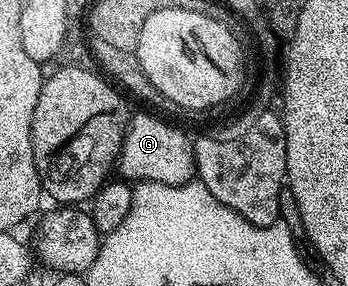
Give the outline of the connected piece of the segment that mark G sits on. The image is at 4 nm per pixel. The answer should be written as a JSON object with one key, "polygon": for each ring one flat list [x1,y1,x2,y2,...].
{"polygon":[[133,113,129,117,128,127,124,133,124,143,120,149,118,159,119,177,132,184,137,182,157,182,158,184,166,184,167,186,181,186,182,184,193,181,196,178,196,157,194,156,193,139,191,137,188,139,178,127,171,126,168,123,171,121,165,120,155,113,147,113]]}

